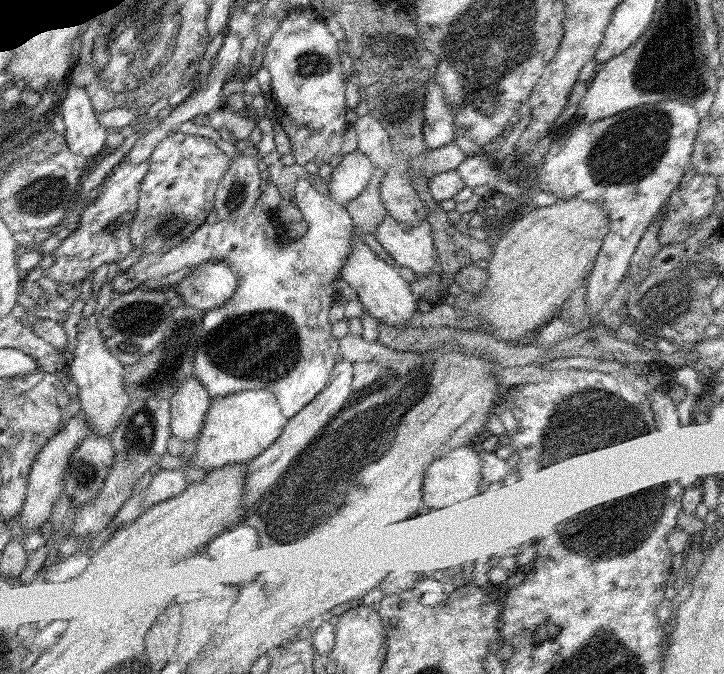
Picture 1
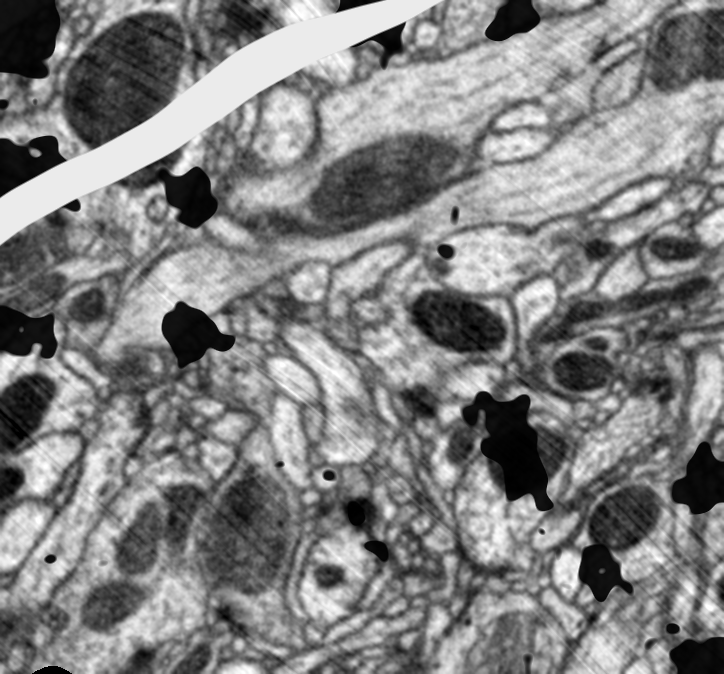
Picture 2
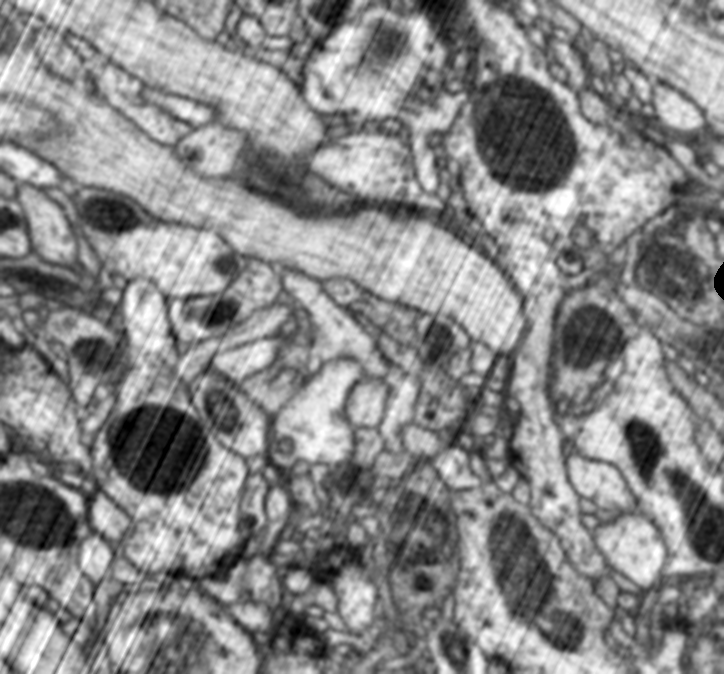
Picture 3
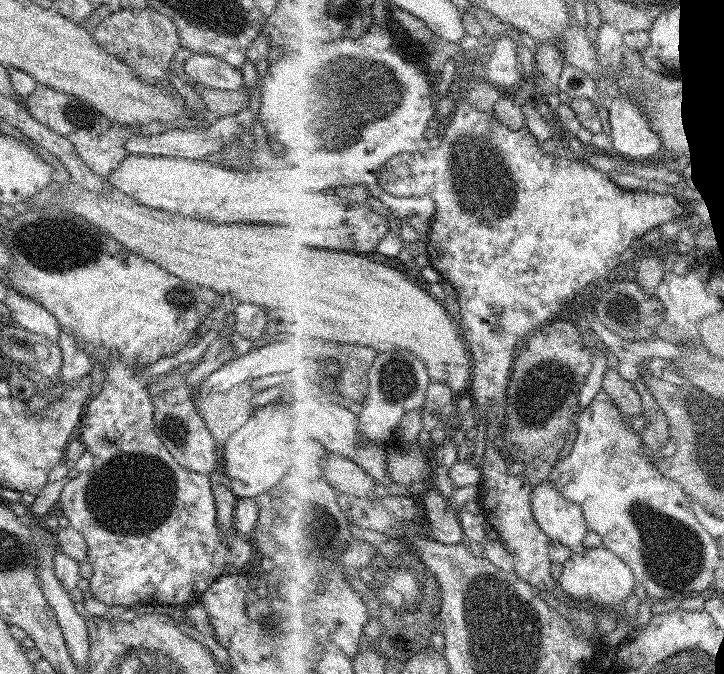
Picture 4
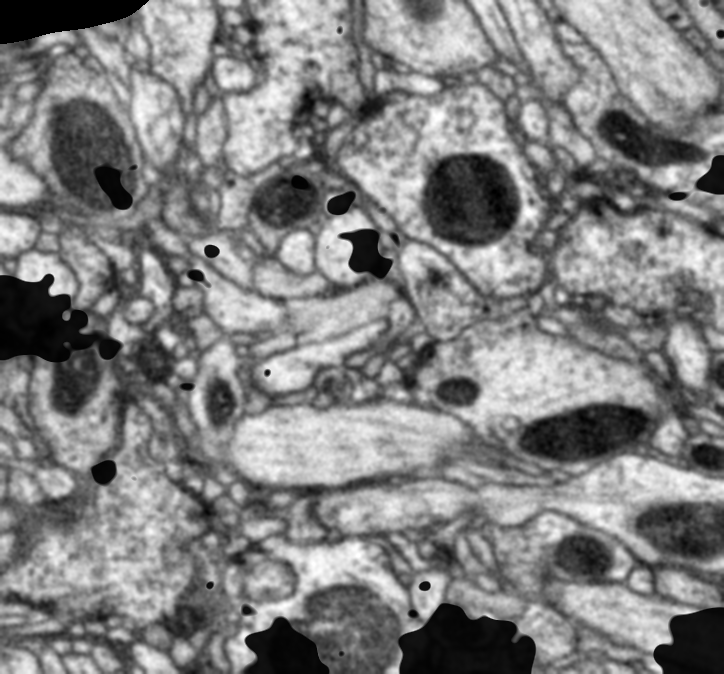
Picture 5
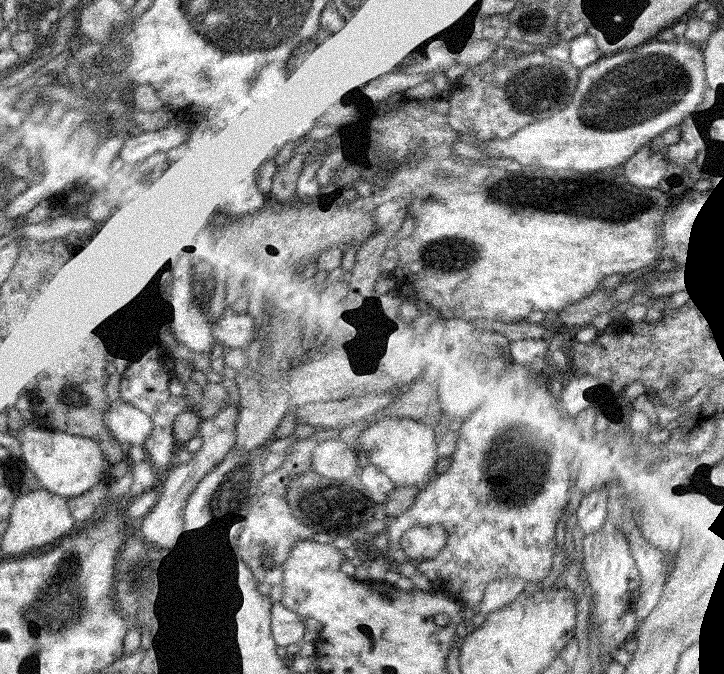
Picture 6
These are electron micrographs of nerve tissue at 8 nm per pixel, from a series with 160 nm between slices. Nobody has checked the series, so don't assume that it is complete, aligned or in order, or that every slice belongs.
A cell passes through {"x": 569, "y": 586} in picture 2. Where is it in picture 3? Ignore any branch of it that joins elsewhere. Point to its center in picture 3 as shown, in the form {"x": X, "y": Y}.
{"x": 97, "y": 556}

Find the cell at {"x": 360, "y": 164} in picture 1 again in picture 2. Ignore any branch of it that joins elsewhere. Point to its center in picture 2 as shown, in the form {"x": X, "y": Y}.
{"x": 350, "y": 412}

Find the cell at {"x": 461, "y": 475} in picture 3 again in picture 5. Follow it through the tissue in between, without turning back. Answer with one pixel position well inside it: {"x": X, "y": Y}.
{"x": 156, "y": 285}

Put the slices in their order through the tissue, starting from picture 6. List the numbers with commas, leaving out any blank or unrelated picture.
6, 5, 4, 3, 2, 1

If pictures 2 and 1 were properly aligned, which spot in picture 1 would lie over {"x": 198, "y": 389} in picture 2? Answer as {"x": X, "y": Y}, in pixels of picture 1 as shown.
{"x": 465, "y": 207}

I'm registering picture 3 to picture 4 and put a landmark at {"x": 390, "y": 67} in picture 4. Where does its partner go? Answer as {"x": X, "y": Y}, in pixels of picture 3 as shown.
{"x": 428, "y": 17}

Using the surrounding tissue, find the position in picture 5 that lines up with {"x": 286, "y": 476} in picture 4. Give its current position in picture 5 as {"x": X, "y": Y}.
{"x": 309, "y": 232}

